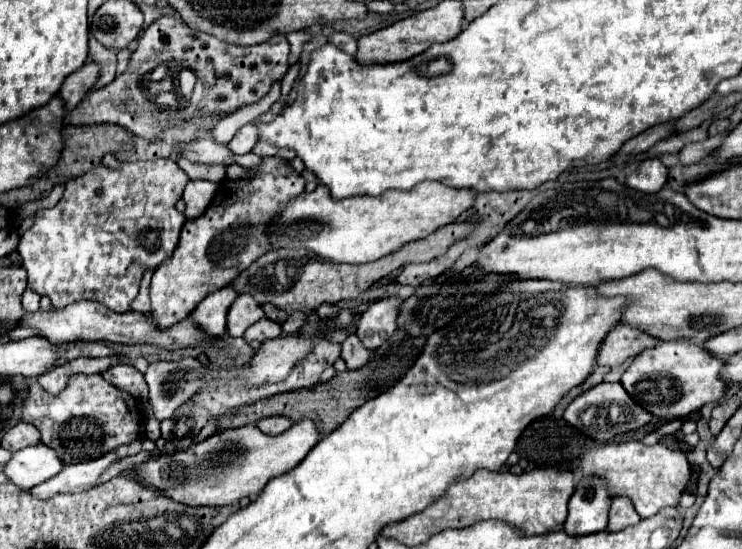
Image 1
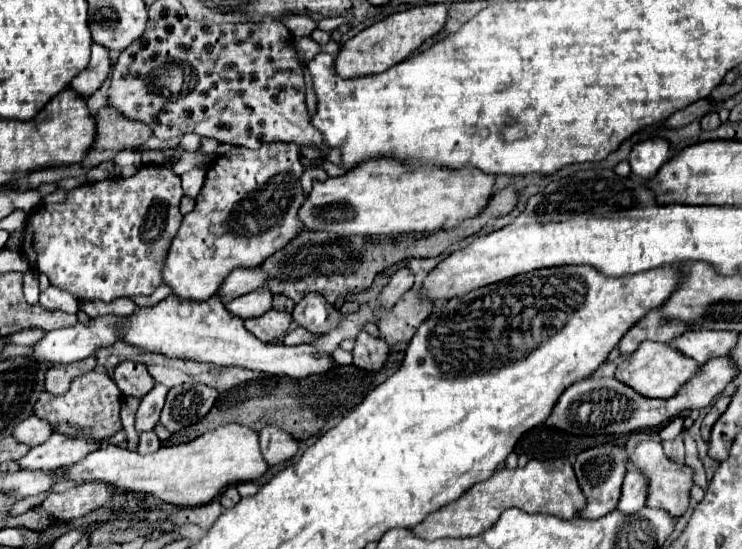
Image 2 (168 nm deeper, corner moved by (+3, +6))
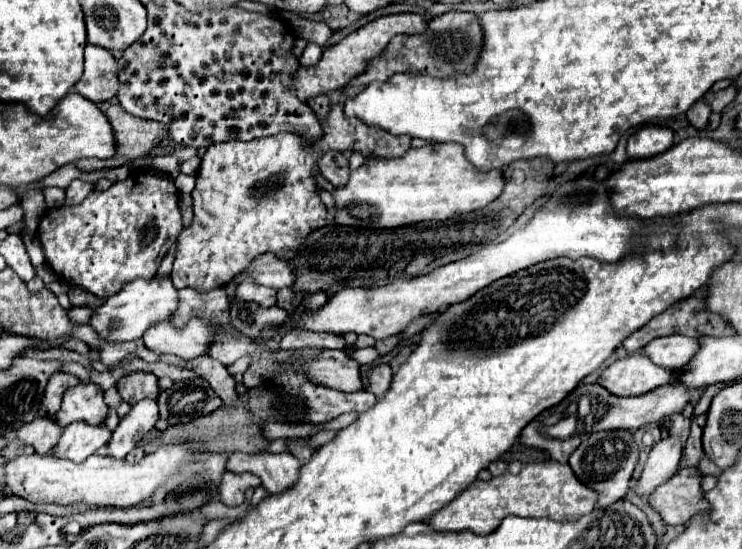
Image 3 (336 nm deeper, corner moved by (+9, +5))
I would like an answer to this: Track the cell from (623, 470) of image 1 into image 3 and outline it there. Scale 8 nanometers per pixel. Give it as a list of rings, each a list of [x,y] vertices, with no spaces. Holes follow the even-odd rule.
[[[698,468],[678,470],[678,474],[654,490],[650,504],[662,514],[664,522],[672,526],[688,524],[692,516],[710,512],[702,492],[702,476]]]

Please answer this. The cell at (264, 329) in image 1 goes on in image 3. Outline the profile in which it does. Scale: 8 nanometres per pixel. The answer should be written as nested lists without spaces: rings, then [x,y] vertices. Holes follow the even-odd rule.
[[[236,298],[230,302],[230,322],[232,326],[242,332],[244,336],[256,338],[266,324],[282,324],[286,320],[286,310],[272,306],[264,308],[256,302],[236,302]]]

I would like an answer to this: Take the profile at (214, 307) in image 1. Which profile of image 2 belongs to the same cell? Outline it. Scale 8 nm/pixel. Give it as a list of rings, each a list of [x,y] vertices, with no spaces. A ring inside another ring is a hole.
[[[234,269],[222,283],[222,287],[218,289],[218,297],[224,305],[228,305],[234,297],[256,291],[258,287],[262,287],[266,281],[266,277],[262,275],[262,271],[256,269]]]

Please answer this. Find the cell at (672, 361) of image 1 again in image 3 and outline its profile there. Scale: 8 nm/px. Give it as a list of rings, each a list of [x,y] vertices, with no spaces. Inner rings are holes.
[[[642,352],[612,362],[596,380],[614,396],[640,396],[672,380],[672,372],[648,360]]]

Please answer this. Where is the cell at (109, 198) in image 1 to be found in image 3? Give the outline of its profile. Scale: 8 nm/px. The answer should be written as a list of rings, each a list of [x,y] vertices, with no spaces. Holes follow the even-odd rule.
[[[132,174],[122,182],[114,182],[104,192],[90,192],[84,202],[76,206],[60,206],[56,210],[48,210],[40,220],[38,238],[42,242],[48,264],[62,280],[72,286],[80,286],[100,298],[110,298],[134,278],[152,278],[182,228],[178,190],[174,182],[154,174]]]

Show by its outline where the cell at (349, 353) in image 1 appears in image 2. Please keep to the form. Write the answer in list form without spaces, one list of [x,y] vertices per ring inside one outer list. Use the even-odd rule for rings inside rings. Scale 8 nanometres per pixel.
[[[364,331],[356,337],[352,355],[354,355],[356,367],[368,369],[368,371],[378,371],[388,357],[388,345],[386,345],[386,341],[372,337]]]

